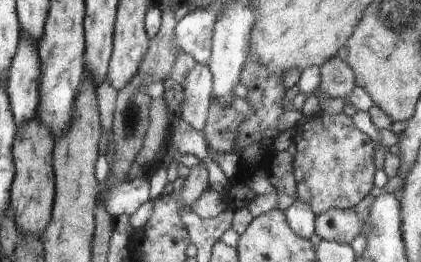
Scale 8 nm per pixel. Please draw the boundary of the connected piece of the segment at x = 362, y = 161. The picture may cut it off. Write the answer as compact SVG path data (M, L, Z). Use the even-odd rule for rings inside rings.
M339 115L313 117L296 128L292 141L296 145L294 178L296 197L309 204L318 216L328 209L351 209L373 189L375 143L353 121Z

